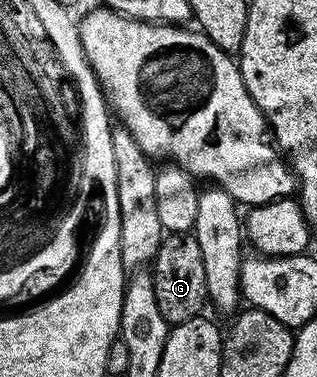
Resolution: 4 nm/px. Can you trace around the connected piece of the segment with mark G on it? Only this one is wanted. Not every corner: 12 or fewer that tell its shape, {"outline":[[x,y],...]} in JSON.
{"outline":[[168,233],[150,264],[169,325],[208,303],[192,233]]}

